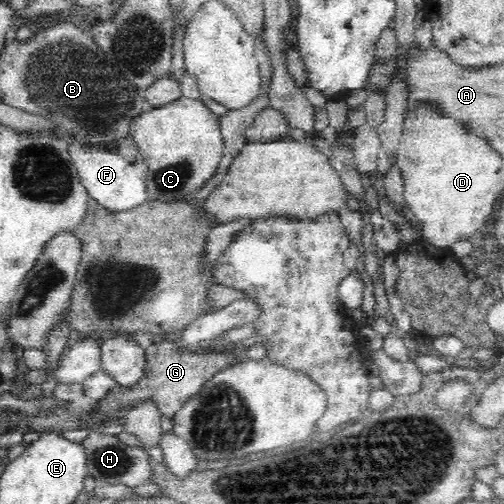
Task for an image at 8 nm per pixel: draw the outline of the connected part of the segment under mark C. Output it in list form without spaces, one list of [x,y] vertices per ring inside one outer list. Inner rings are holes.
[[[184,96],[137,116],[131,124],[129,139],[136,144],[138,156],[148,166],[146,199],[162,203],[180,203],[191,199],[217,175],[224,150],[216,114],[201,100]]]

